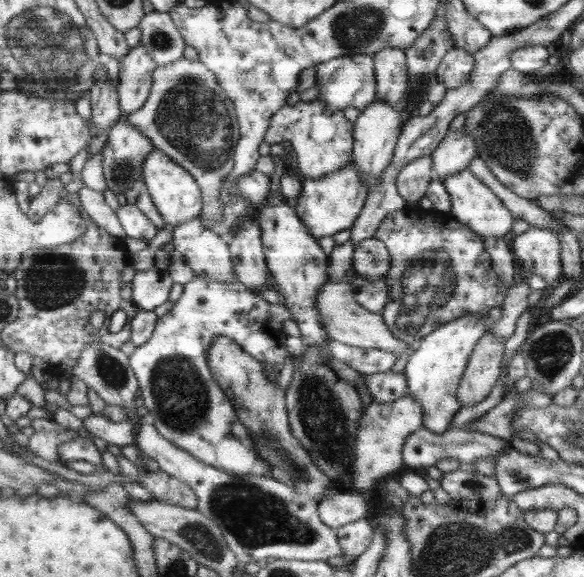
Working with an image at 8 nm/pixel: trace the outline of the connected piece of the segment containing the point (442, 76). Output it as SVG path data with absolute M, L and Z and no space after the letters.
M454 47L443 56L435 70L435 81L445 85L446 89L459 89L470 82L474 68L474 56Z

